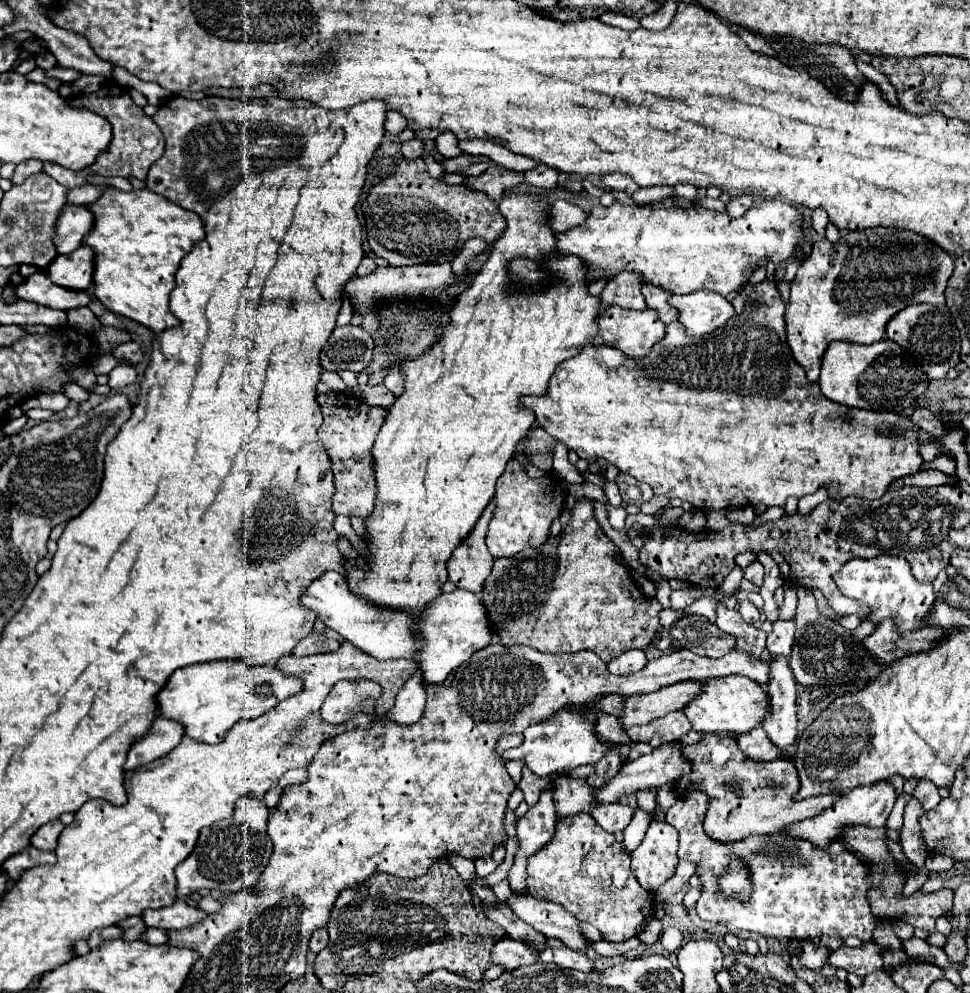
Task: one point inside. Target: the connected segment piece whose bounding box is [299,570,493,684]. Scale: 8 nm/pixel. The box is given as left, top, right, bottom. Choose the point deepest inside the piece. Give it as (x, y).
(457, 625)

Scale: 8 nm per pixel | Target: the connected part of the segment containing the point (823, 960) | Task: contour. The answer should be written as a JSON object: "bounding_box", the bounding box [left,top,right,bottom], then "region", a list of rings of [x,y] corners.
{"bounding_box":[801,942,831,972],"region":[[[803,942],[801,952],[801,964],[811,968],[813,972],[821,972],[821,968],[827,964],[827,958],[831,956],[831,948],[827,946],[815,946],[813,942]]]}

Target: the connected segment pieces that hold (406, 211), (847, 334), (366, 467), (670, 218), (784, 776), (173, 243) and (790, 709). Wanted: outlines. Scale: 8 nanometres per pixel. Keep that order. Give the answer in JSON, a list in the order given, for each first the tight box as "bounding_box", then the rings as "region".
[{"bounding_box":[363,158,505,266],"region":[[[403,158],[399,170],[373,184],[369,188],[369,196],[363,202],[363,216],[367,228],[367,240],[371,250],[385,258],[391,266],[409,266],[409,264],[441,264],[453,262],[461,252],[463,244],[469,238],[483,238],[487,244],[493,244],[505,230],[505,218],[499,214],[497,202],[493,202],[487,194],[479,190],[471,190],[467,186],[449,186],[443,180],[435,180],[429,176],[423,158]]]},{"bounding_box":[785,228,953,382],"region":[[[871,228],[863,232],[849,232],[847,240],[839,240],[831,244],[829,240],[819,240],[813,244],[811,256],[801,264],[791,282],[791,302],[785,312],[785,328],[787,328],[787,344],[791,354],[799,366],[807,372],[811,382],[819,380],[821,358],[827,346],[833,340],[845,342],[859,342],[859,344],[873,344],[885,336],[885,326],[891,316],[911,304],[931,302],[931,304],[945,304],[945,288],[947,280],[953,274],[953,258],[943,254],[939,246],[933,242],[925,242],[917,234],[909,230],[891,230],[891,228]]]},{"bounding_box":[319,392,387,518],"region":[[[325,392],[319,394],[319,406],[323,412],[323,426],[319,428],[319,438],[323,448],[333,460],[335,470],[335,494],[331,498],[333,512],[343,516],[359,516],[367,518],[373,510],[375,486],[373,486],[373,440],[377,438],[387,410],[381,406],[369,406],[357,400],[349,392]]]},{"bounding_box":[557,198,803,296],"region":[[[667,198],[647,206],[625,206],[613,204],[603,208],[597,204],[583,226],[573,228],[565,234],[557,234],[557,246],[563,254],[575,254],[589,266],[589,278],[601,278],[603,274],[615,276],[615,272],[631,270],[639,272],[645,282],[657,284],[673,294],[691,294],[695,290],[711,290],[721,296],[739,292],[751,278],[751,274],[769,262],[781,264],[795,256],[797,246],[803,238],[803,216],[781,200],[757,200],[739,218],[731,218],[727,212],[713,212],[695,202],[681,198]]]},{"bounding_box":[683,734,841,842],"region":[[[705,734],[705,738],[693,746],[685,746],[683,754],[695,762],[689,780],[703,790],[705,794],[711,796],[711,806],[705,816],[705,828],[707,834],[719,842],[735,842],[741,840],[749,834],[771,834],[781,830],[783,826],[801,822],[803,818],[813,818],[815,814],[821,814],[827,806],[833,806],[837,798],[841,798],[841,792],[837,794],[827,794],[827,796],[815,796],[807,800],[795,800],[793,796],[799,792],[799,774],[797,768],[791,760],[781,760],[773,764],[761,764],[761,762],[751,762],[737,746],[735,746],[735,736],[733,734]]]},{"bounding_box":[83,188,207,334],"region":[[[111,188],[97,202],[89,204],[89,210],[95,214],[95,226],[83,244],[95,250],[95,296],[111,312],[131,318],[155,334],[179,326],[181,322],[169,310],[169,292],[175,288],[175,272],[183,256],[207,236],[203,220],[195,212],[185,210],[147,188],[131,192]]]},{"bounding_box":[763,658,797,748],"region":[[[775,658],[771,664],[771,680],[765,686],[771,698],[771,718],[763,722],[769,740],[779,748],[787,748],[797,740],[797,708],[795,688],[797,682],[789,668],[787,658]]]}]

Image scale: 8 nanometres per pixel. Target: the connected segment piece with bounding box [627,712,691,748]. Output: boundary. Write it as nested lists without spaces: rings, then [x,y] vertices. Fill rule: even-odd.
[[[671,712],[671,714],[667,714],[655,722],[627,728],[627,736],[635,742],[647,742],[653,748],[657,748],[659,744],[679,740],[689,730],[691,730],[689,718],[681,712]]]

